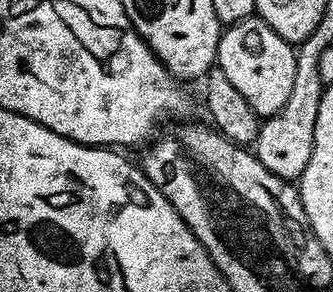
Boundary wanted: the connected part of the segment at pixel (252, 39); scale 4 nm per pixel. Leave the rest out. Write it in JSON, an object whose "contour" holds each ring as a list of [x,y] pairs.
{"contour":[[[251,17],[231,23],[218,39],[216,65],[236,85],[244,101],[252,105],[259,117],[280,113],[291,96],[292,83],[296,76],[295,48],[280,33],[276,33],[263,19]]]}

